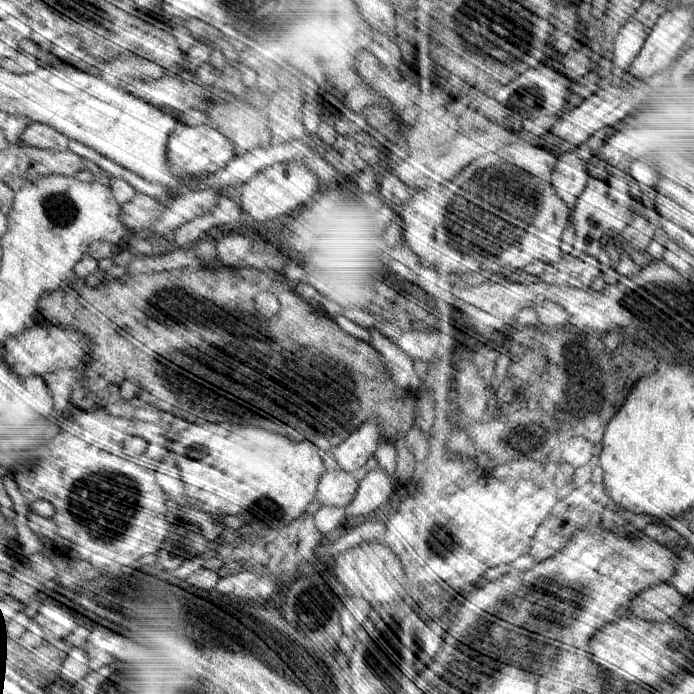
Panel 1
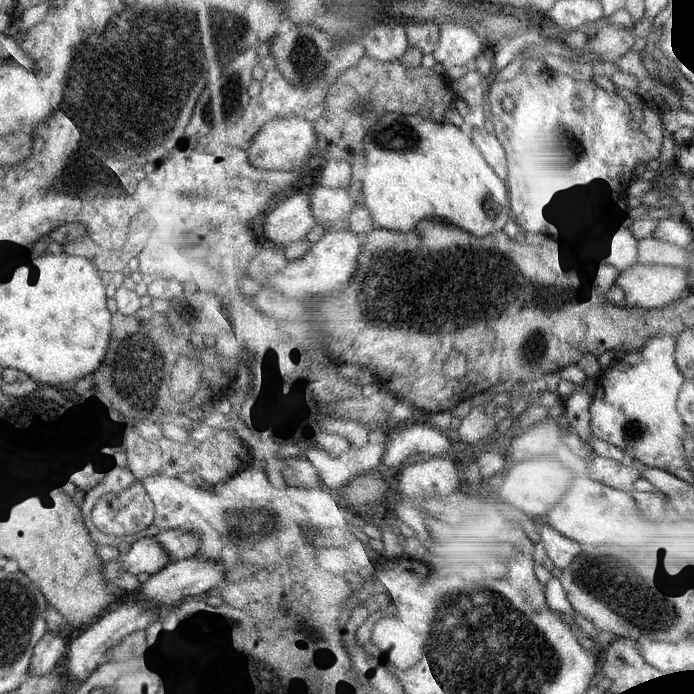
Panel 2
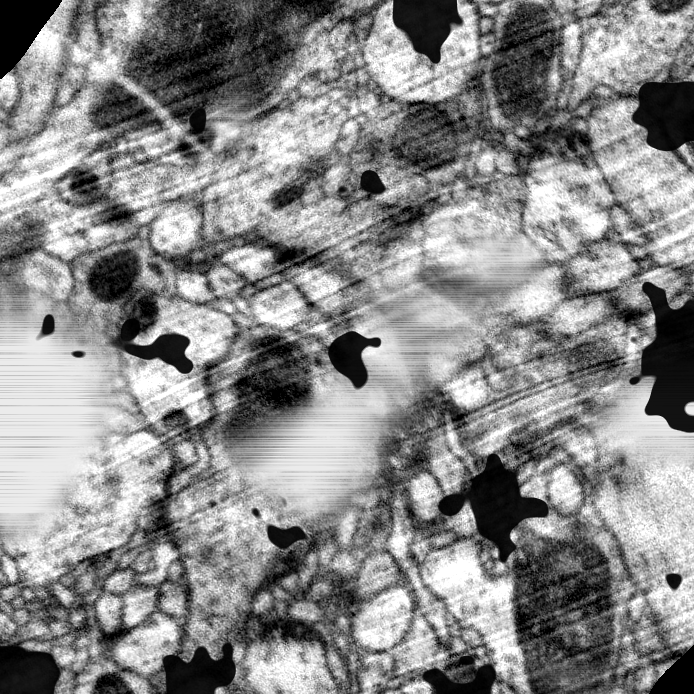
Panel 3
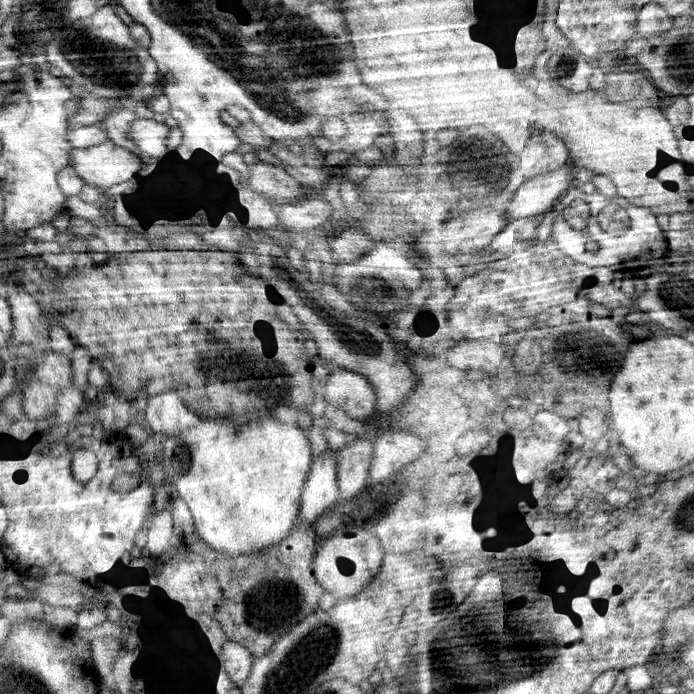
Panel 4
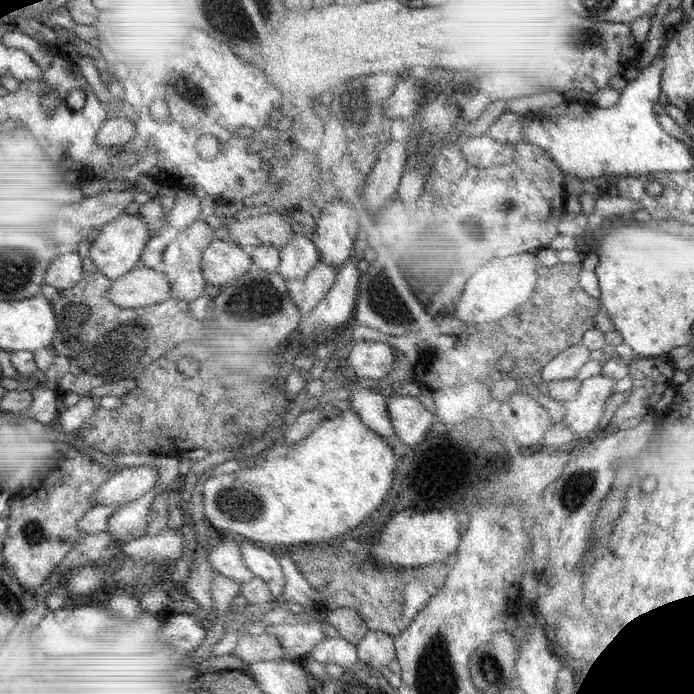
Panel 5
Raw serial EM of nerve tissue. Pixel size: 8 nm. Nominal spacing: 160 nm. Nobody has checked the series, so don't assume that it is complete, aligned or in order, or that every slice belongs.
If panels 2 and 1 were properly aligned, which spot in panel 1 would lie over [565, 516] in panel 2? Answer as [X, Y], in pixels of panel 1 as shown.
[152, 127]

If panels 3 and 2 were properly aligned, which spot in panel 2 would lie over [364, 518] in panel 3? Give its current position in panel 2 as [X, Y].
[481, 417]

